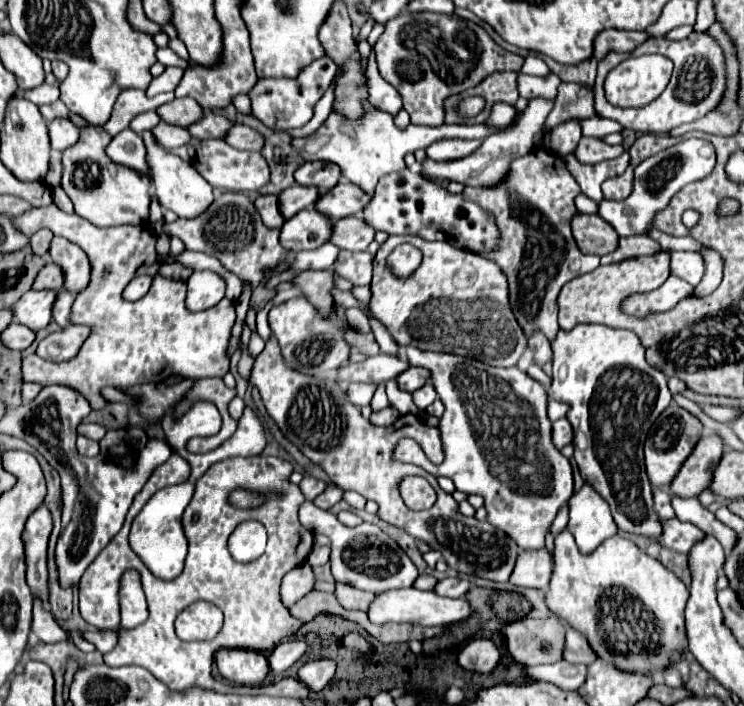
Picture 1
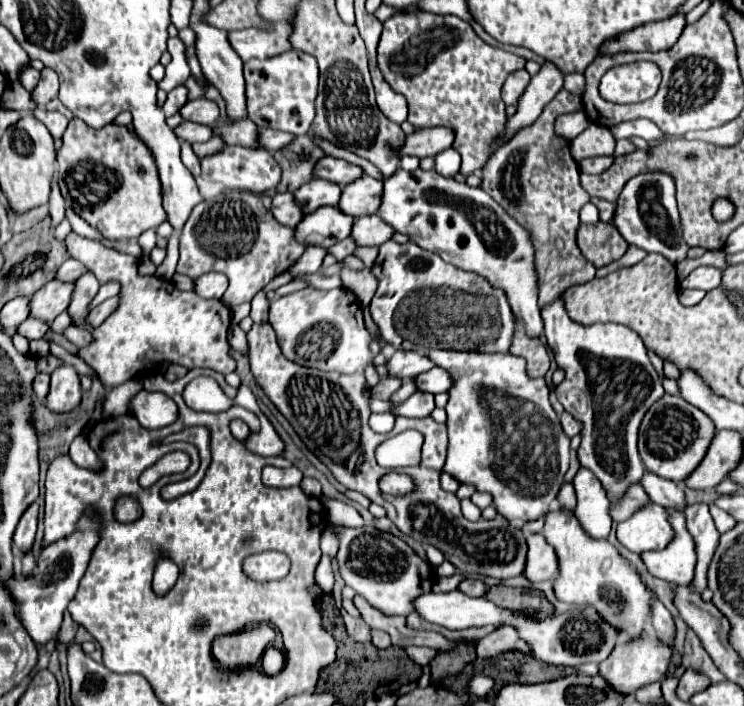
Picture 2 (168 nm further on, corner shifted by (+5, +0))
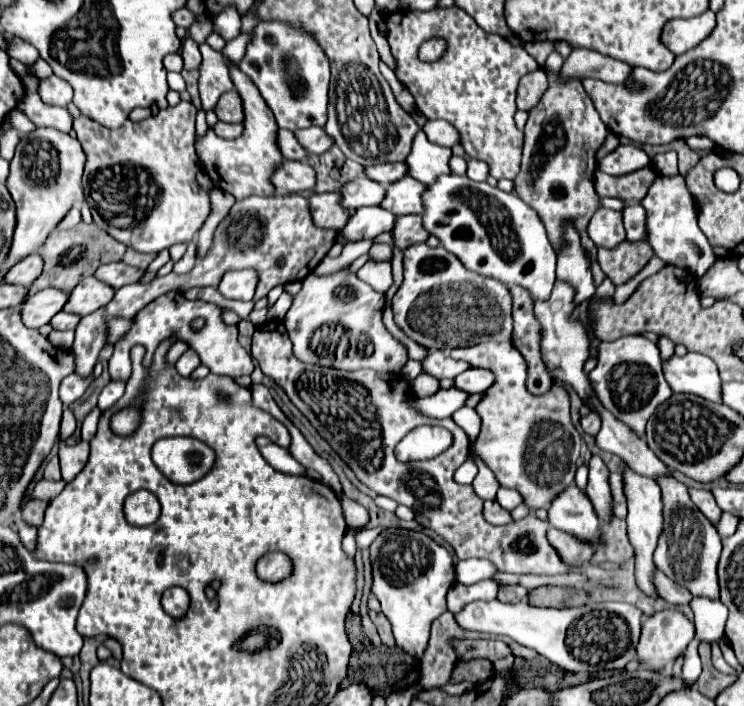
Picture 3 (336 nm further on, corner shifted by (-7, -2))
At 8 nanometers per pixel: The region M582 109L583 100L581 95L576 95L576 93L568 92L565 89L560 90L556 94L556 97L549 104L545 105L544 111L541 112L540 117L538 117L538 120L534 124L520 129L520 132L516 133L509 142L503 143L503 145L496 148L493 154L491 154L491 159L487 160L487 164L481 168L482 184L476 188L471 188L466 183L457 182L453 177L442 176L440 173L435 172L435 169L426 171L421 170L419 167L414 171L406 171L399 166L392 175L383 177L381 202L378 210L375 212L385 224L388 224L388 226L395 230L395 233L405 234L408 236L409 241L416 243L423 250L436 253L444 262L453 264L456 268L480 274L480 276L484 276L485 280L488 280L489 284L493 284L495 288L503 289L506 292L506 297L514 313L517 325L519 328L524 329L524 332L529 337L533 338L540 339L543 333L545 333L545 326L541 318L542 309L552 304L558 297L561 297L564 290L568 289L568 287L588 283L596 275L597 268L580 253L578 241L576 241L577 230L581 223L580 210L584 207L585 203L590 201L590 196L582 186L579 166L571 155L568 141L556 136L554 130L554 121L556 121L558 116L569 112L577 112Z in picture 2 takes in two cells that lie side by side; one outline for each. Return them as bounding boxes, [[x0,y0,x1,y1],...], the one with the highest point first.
[[479,89,597,309],[375,166,545,338]]

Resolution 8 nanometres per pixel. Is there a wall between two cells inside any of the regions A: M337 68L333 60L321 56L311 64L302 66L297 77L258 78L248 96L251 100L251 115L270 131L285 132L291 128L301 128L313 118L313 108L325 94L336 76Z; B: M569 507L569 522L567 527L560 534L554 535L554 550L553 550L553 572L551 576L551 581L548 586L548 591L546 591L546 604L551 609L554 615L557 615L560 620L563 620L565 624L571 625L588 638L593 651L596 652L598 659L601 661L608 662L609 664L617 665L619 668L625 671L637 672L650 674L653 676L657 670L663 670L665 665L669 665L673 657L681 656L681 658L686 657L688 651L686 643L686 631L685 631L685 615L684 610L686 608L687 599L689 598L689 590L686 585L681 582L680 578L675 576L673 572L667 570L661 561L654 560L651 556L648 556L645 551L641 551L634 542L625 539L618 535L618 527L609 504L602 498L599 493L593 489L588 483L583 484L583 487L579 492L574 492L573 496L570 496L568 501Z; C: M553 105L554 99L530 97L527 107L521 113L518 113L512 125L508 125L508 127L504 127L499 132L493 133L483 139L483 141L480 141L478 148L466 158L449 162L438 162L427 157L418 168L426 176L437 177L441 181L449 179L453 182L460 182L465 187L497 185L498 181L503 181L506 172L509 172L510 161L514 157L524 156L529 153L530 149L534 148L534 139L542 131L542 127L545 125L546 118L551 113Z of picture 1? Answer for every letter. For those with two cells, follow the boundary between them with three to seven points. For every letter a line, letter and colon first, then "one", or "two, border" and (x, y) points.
A: one
B: two, border (565, 529), (571, 534), (578, 549), (586, 554), (596, 548), (607, 537), (617, 535)
C: one

